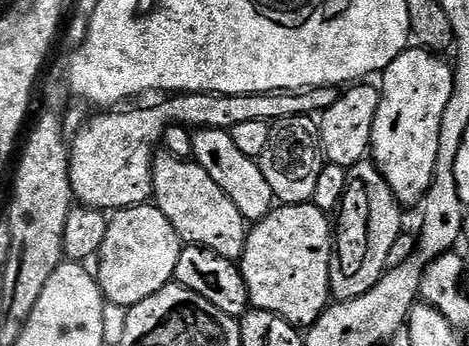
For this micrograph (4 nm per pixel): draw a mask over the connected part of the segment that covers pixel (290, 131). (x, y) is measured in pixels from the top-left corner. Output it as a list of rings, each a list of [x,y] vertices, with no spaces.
[[[294,115],[278,120],[269,133],[265,153],[259,155],[257,162],[265,181],[269,181],[269,189],[273,189],[280,204],[312,202],[321,166],[318,122],[309,115]]]

